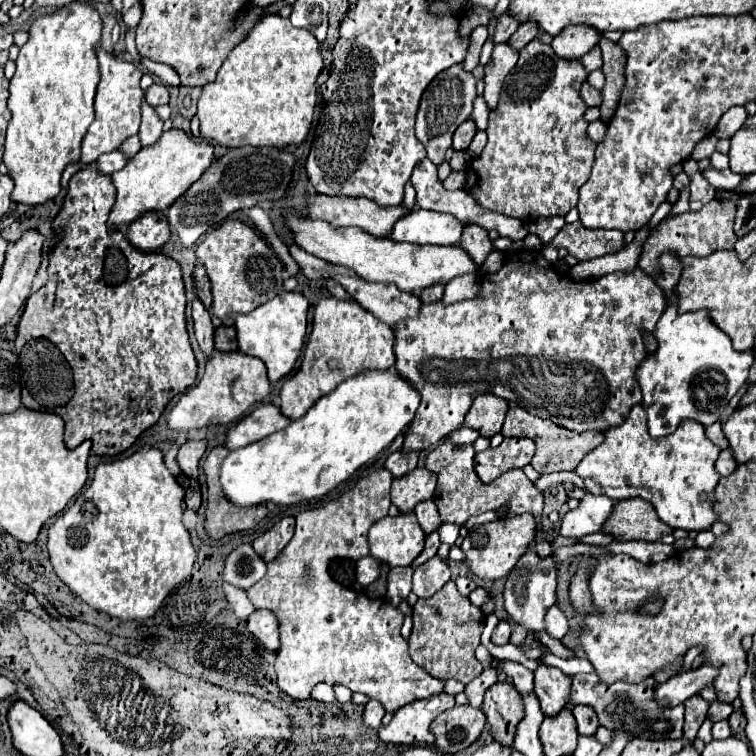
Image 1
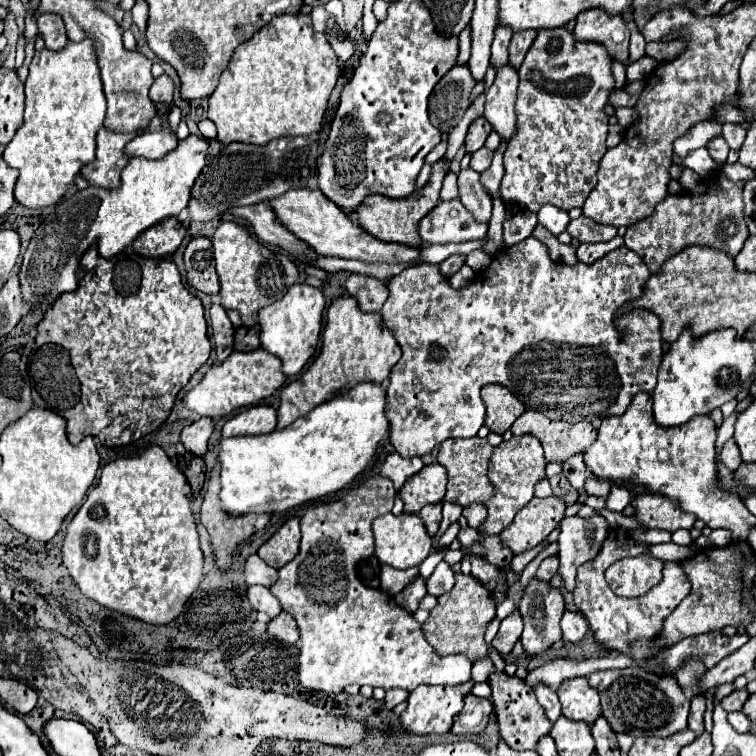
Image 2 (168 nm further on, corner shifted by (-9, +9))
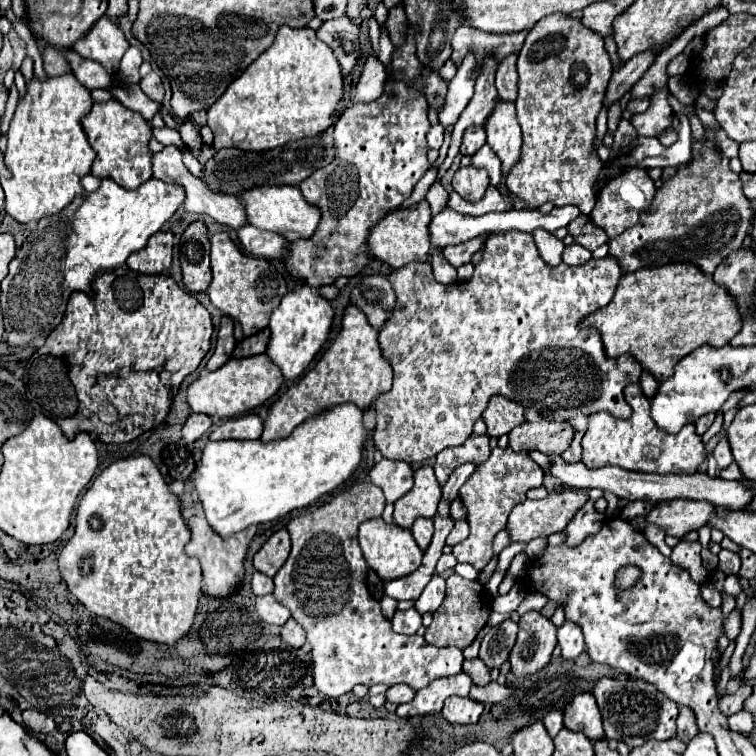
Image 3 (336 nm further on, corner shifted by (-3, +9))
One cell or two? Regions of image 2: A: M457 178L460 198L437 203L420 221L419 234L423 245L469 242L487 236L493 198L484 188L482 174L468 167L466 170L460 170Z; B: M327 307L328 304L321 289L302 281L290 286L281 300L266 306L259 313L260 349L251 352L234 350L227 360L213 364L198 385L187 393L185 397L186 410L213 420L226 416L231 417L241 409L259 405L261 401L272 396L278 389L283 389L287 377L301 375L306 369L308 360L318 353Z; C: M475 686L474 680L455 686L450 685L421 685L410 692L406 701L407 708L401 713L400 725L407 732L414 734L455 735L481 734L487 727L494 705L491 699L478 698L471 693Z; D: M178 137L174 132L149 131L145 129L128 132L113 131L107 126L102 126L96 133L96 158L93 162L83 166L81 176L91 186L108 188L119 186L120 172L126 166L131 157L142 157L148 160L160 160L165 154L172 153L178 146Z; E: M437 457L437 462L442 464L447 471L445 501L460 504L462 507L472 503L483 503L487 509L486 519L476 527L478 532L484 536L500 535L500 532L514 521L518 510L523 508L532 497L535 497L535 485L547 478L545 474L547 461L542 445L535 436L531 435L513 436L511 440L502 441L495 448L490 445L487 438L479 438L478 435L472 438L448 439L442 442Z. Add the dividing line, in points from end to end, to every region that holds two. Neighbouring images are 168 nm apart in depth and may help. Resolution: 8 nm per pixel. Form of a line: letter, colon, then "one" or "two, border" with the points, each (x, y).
A: two, border (459, 199), (475, 219), (487, 223)
B: two, border (261, 347), (280, 360), (281, 370), (287, 376)
C: two, border (470, 693), (462, 699), (463, 706), (454, 718), (450, 729), (451, 732)
D: two, border (145, 130), (136, 135), (124, 147), (124, 150), (130, 157)
E: two, border (493, 448), (486, 474), (493, 488), (493, 494), (483, 503)

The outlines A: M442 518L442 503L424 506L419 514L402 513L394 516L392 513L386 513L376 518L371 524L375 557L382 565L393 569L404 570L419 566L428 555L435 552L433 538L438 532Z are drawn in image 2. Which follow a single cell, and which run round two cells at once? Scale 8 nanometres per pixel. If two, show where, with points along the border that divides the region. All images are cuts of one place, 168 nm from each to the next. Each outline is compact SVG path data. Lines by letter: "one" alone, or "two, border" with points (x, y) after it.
A: two, border (418, 514), (417, 516), (423, 524), (425, 531), (432, 539)

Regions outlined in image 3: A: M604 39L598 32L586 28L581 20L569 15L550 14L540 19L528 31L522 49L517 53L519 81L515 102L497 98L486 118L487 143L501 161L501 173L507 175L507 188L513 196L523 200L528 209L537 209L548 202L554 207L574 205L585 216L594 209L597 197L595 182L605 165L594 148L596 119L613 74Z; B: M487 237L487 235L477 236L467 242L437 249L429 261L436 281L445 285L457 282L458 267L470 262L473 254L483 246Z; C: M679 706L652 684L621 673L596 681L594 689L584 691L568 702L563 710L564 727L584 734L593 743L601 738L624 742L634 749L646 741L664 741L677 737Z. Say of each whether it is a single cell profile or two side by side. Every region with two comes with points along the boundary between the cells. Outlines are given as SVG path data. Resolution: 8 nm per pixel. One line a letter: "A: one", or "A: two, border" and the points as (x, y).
A: two, border (515, 102), (514, 109), (522, 141), (520, 155), (507, 174)
B: two, border (441, 249), (441, 255), (457, 268)
C: two, border (592, 691), (600, 713), (605, 737)

